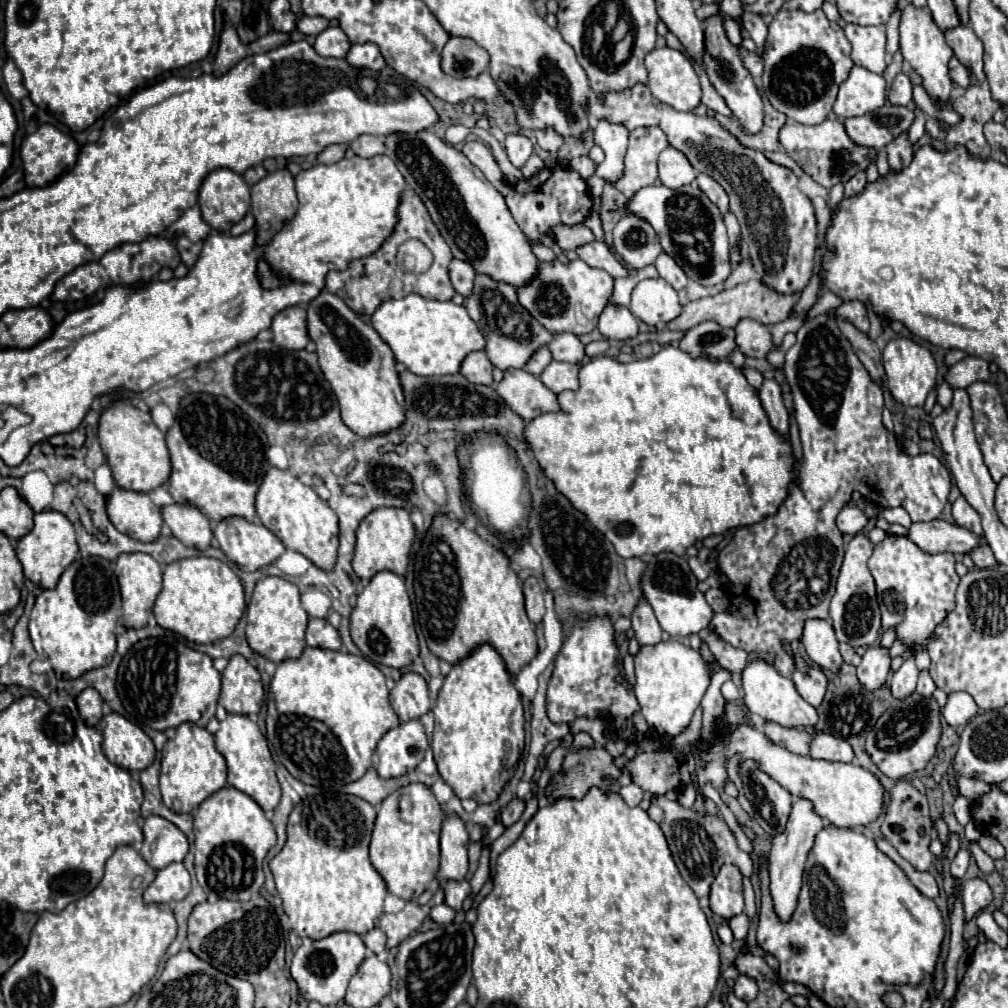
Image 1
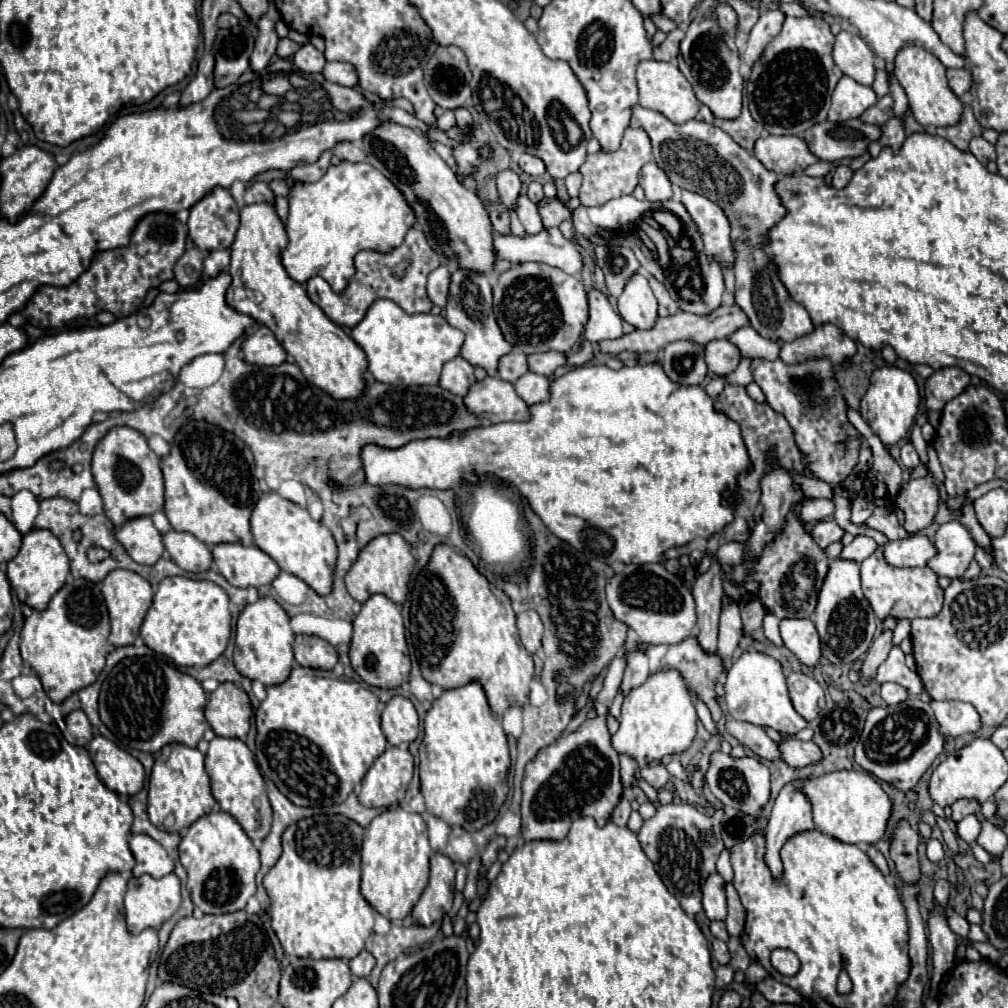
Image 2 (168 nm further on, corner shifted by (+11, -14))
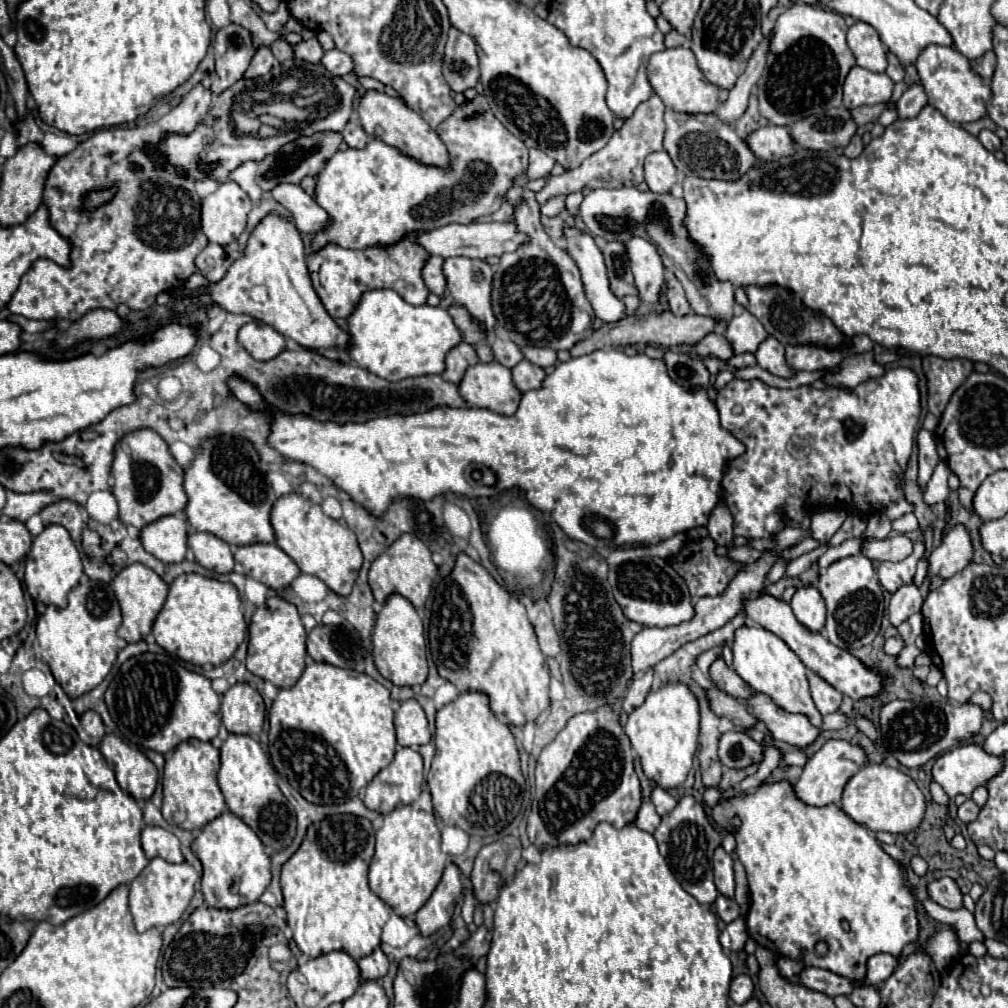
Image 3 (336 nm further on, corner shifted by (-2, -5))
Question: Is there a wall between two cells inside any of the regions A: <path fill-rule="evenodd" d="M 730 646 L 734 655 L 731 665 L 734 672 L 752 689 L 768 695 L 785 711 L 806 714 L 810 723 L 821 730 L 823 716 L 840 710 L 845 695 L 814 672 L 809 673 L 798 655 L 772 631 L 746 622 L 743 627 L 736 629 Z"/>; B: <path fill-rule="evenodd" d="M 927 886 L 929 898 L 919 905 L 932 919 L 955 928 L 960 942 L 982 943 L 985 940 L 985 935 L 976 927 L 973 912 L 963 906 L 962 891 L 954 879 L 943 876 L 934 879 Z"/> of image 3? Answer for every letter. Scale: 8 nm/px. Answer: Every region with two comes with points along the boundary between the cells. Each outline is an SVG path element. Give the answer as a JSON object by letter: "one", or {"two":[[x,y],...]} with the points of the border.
{"A":{"two":[[808,672],[806,678],[810,696],[822,716]]},"B":{"two":[[928,898],[945,908],[955,909],[963,906]]}}

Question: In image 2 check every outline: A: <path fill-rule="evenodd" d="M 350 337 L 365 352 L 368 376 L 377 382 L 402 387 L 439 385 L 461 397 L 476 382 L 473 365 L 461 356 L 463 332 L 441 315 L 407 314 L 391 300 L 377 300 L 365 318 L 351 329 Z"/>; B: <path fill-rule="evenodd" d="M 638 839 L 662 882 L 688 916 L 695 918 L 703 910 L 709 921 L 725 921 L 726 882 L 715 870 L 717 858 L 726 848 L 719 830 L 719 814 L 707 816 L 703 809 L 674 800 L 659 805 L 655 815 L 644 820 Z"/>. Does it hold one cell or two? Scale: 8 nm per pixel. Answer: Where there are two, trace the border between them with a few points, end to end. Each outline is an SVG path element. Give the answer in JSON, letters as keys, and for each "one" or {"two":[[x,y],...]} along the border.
{"A":{"two":[[460,355],[456,355],[442,367],[438,384]]},"B":{"two":[[716,873],[713,873],[704,882],[701,889],[702,909]]}}

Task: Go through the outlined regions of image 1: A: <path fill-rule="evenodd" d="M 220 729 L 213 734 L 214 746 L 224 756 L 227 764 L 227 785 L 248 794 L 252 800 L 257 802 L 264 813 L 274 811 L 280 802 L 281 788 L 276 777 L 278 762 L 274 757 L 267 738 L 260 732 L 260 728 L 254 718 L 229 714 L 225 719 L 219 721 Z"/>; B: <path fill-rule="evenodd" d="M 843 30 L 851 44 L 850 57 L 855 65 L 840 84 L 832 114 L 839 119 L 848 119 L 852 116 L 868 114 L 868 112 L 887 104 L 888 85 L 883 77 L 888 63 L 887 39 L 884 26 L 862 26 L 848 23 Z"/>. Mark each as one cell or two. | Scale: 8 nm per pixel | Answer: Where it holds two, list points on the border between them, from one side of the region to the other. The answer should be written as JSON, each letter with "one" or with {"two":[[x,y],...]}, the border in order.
{"A":"one","B":{"two":[[855,65],[862,65],[882,75]]}}

